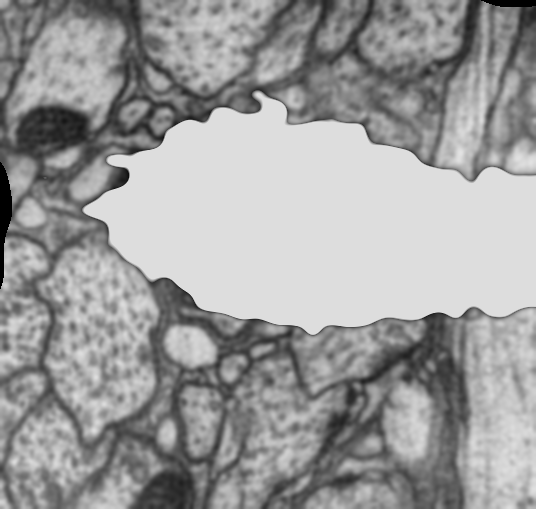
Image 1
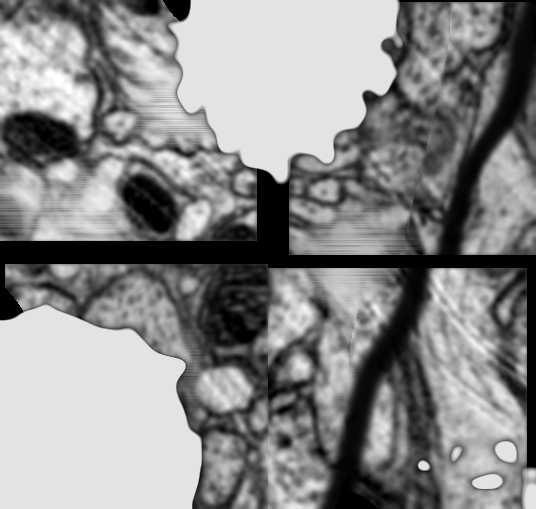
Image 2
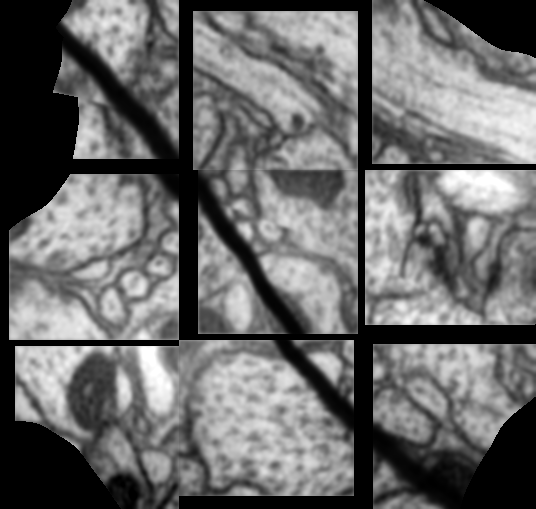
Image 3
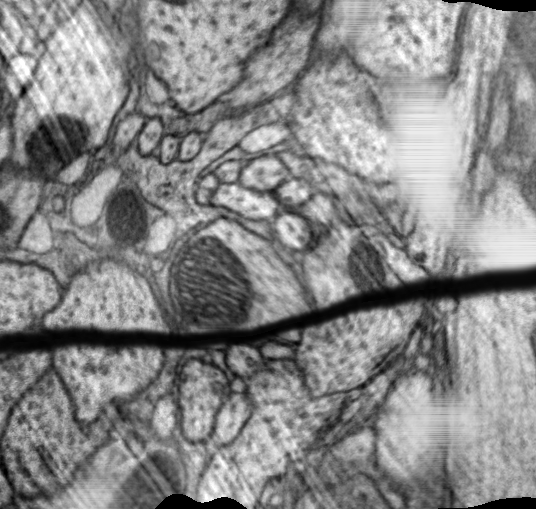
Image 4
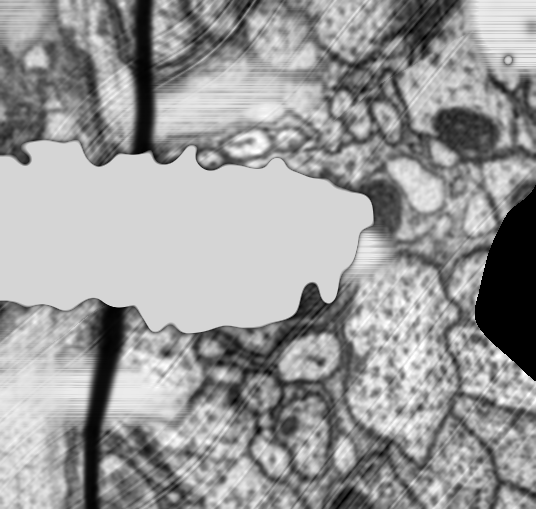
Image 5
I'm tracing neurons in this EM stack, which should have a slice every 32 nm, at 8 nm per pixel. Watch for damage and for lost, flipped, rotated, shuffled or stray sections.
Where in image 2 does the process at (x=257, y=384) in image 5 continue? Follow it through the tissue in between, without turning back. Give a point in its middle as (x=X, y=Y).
(x=264, y=412)

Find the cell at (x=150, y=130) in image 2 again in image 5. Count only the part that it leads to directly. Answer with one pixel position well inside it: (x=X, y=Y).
(x=357, y=117)

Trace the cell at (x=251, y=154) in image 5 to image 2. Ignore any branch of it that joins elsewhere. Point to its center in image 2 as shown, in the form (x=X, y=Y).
(x=328, y=191)

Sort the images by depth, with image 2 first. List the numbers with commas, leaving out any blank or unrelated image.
2, 1, 3, 4, 5

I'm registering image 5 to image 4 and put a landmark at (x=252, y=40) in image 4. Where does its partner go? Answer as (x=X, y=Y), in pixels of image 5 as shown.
(x=303, y=2)

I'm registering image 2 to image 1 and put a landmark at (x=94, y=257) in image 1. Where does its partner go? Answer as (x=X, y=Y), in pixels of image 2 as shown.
(x=122, y=308)

